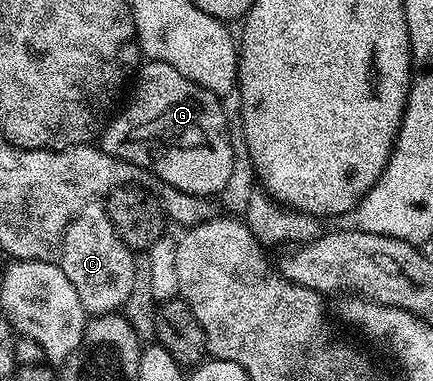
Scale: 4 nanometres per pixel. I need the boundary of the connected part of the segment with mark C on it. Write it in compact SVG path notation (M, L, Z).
M90 200L69 222L61 241L59 265L71 280L86 315L100 316L120 311L126 305L134 284L134 251L115 232L105 202Z

